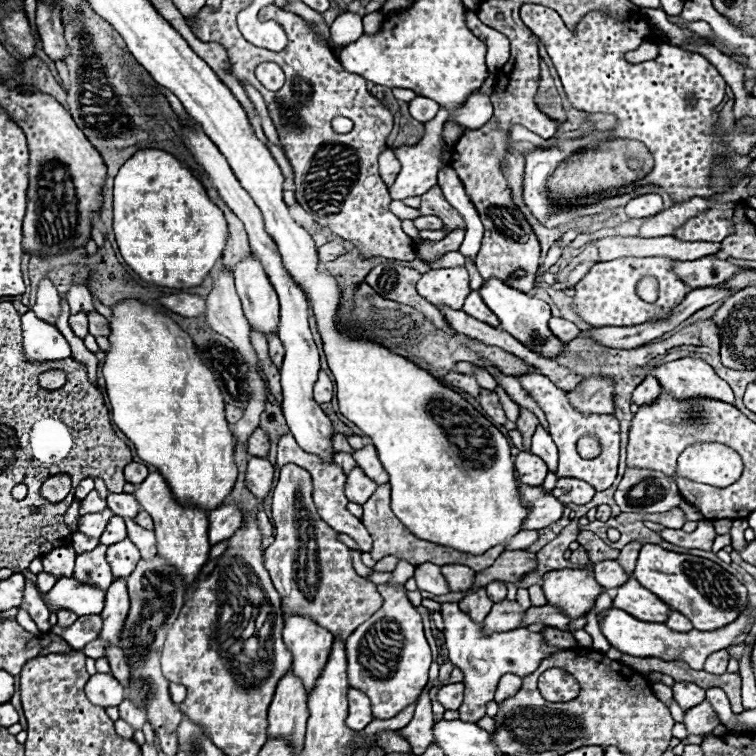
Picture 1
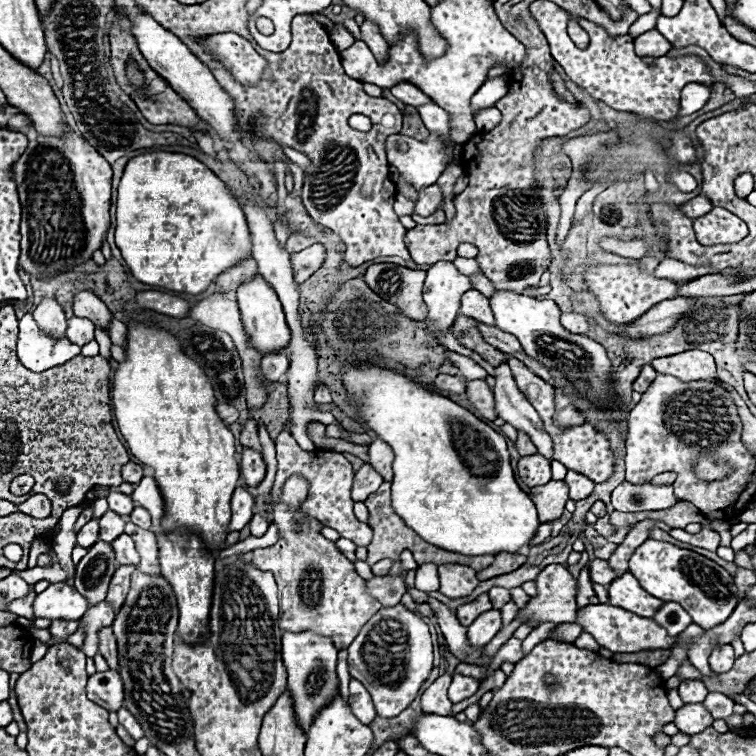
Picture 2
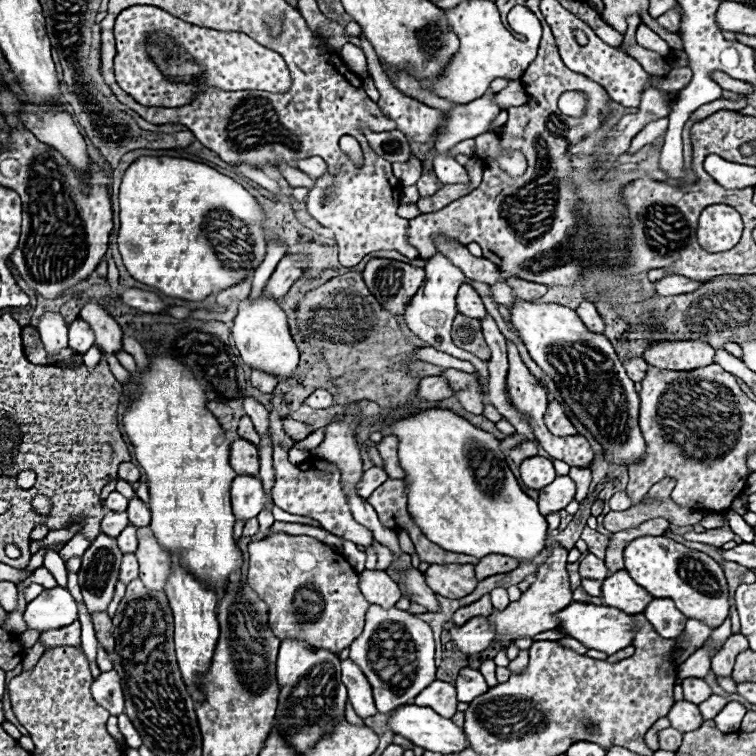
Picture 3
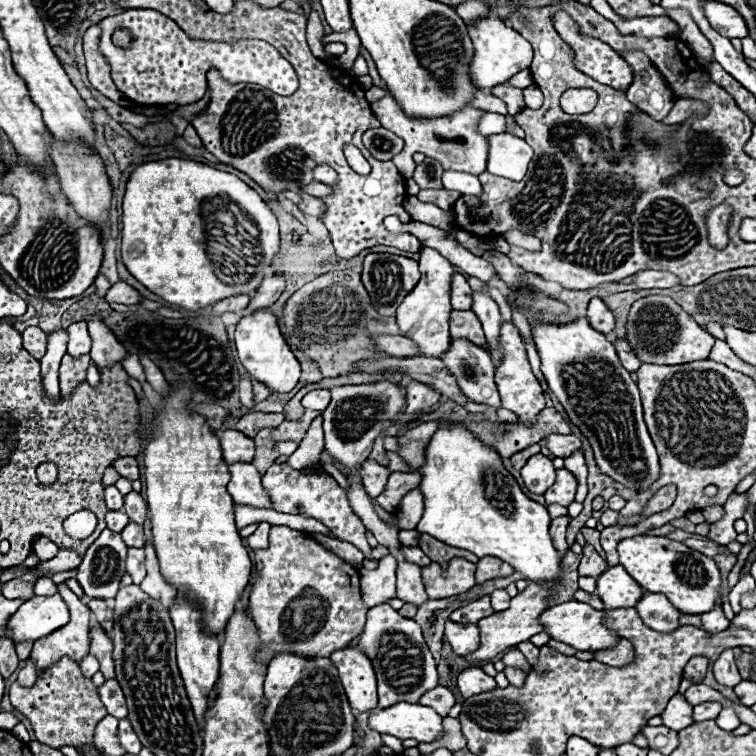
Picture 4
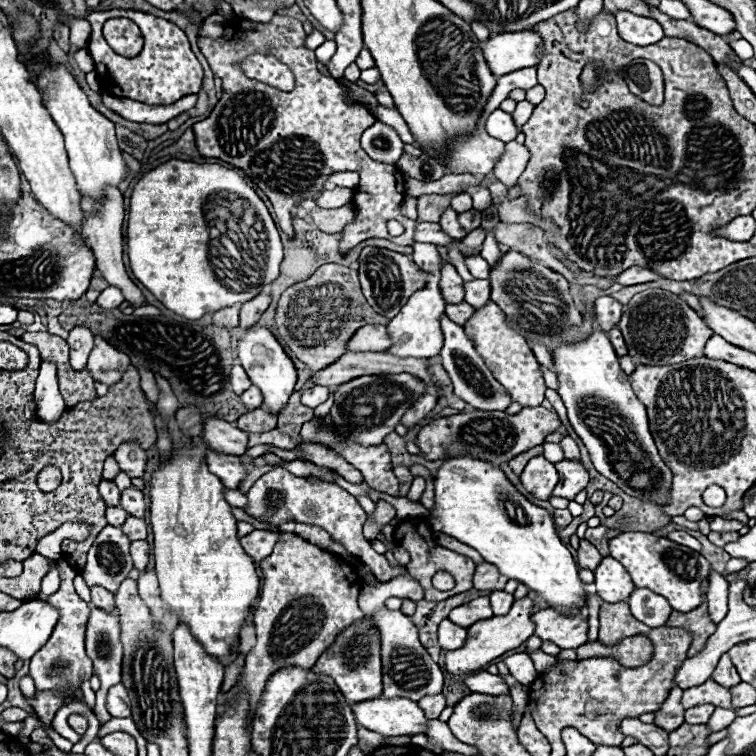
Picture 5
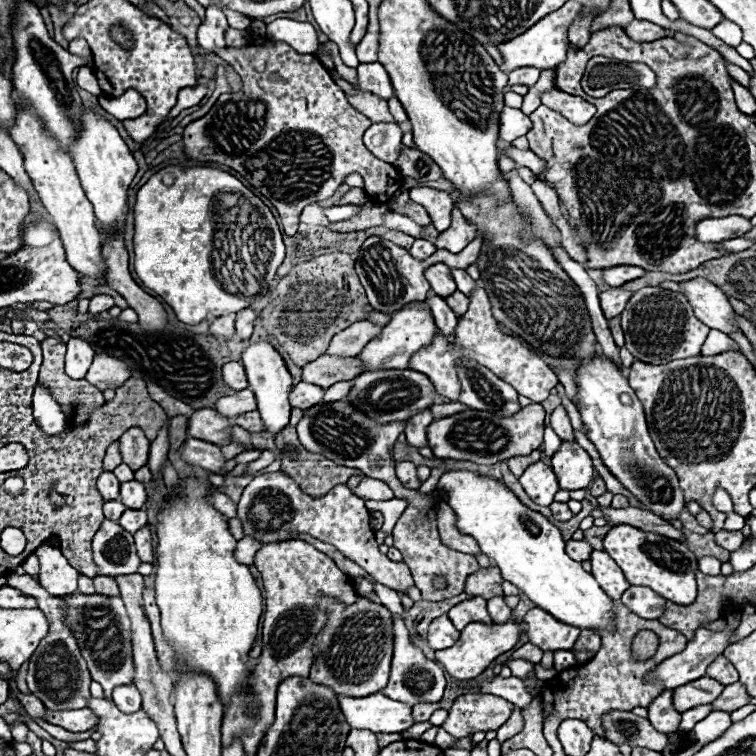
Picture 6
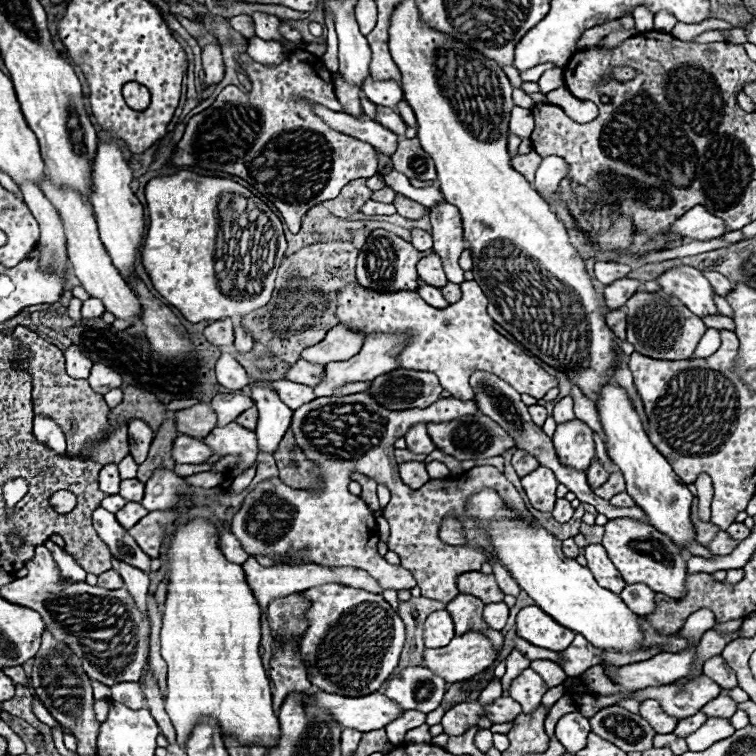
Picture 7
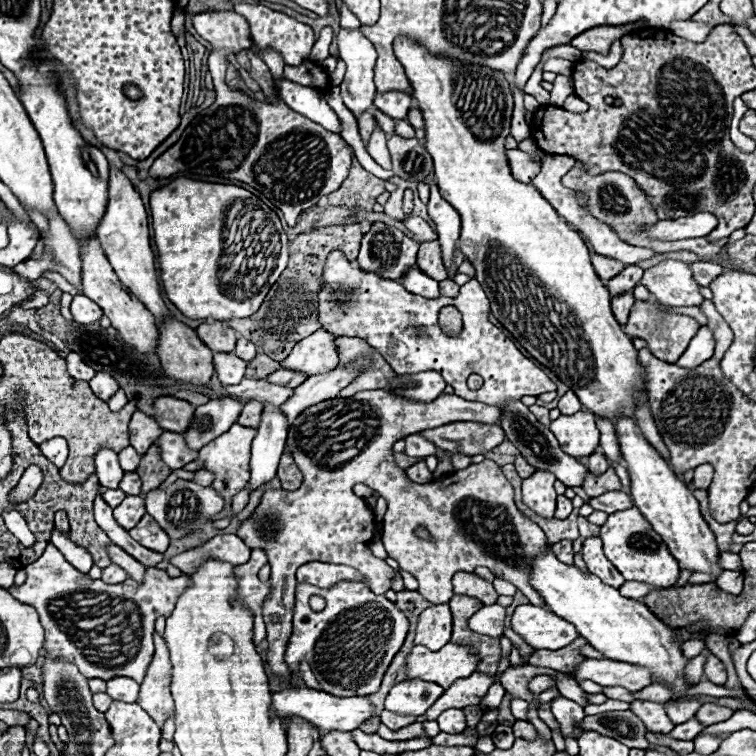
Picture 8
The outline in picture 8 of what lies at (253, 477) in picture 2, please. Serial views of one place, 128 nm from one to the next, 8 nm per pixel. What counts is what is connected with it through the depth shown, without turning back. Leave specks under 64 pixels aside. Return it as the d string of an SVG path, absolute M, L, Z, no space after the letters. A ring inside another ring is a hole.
M160 396L154 398L154 420L160 424L162 430L170 432L184 432L192 422L194 406L186 400L174 396Z

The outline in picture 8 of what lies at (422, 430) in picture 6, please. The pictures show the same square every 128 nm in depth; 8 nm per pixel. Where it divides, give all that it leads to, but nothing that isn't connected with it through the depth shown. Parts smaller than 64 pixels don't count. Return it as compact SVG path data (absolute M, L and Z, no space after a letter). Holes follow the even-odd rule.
M410 434L410 436L404 438L404 442L406 442L404 454L414 456L414 458L428 458L428 456L438 452L438 448L432 442L424 440L420 434Z

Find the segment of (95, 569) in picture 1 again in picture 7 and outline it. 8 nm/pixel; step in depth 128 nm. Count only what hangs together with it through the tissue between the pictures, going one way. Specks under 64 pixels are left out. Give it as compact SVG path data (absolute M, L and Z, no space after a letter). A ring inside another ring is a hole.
M96 508L94 512L94 528L100 538L108 544L114 558L124 560L140 570L150 570L150 556L144 556L140 546L132 540L132 536L116 522L116 516L104 508Z

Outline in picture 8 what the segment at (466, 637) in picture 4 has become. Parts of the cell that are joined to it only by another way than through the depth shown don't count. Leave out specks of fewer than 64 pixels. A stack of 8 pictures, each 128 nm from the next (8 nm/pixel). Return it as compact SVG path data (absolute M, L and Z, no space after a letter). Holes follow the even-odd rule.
M434 604L418 616L414 642L430 650L440 650L444 644L450 642L450 634L452 634L452 616L448 604Z

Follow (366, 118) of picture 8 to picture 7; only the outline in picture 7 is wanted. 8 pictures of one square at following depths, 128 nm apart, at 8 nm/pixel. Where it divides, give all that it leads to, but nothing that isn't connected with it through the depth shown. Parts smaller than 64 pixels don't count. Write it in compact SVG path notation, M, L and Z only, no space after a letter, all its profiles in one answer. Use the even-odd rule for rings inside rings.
M338 76L338 80L334 80L336 96L340 100L340 104L352 114L352 116L360 116L362 114L362 106L360 106L360 88L346 82L342 76Z

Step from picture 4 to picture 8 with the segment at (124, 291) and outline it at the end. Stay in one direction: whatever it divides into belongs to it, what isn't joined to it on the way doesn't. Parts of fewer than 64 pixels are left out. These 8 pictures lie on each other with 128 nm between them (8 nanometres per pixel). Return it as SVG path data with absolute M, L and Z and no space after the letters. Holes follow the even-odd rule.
M76 294L72 298L70 310L72 310L74 322L78 322L78 324L92 324L92 322L98 322L102 318L100 306L96 302L92 302L90 298L86 298L84 294Z

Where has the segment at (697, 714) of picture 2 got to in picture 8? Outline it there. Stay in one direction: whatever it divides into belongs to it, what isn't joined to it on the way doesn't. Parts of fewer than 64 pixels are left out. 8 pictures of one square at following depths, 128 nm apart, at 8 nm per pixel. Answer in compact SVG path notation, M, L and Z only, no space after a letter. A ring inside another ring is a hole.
M632 700L630 710L644 722L648 732L668 734L674 728L674 724L668 720L662 704L648 702L648 700Z

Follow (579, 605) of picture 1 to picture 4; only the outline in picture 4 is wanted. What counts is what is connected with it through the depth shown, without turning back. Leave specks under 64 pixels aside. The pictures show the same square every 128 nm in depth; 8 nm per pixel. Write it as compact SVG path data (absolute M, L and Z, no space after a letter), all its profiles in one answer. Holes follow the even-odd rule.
M558 516L558 518L554 518L552 524L550 524L550 536L552 536L554 546L560 550L562 556L564 556L564 552L566 552L566 548L568 548L566 540L564 540L566 528L568 528L568 516ZM530 584L524 592L520 592L518 596L512 598L510 608L504 612L496 612L484 620L478 622L478 630L480 630L480 644L474 652L466 654L464 660L466 662L488 662L492 660L496 654L500 654L502 650L508 650L512 646L518 646L520 642L530 640L534 634L542 632L542 624L538 622L538 616L548 608L546 606L546 598L552 596L556 592L558 586L554 584Z

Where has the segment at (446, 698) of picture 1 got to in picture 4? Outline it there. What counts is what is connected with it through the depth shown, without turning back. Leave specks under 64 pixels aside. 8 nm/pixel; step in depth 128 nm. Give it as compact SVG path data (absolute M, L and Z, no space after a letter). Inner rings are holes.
M468 668L458 676L458 688L464 698L470 698L480 692L492 692L498 686L496 686L496 680L488 676L482 668Z

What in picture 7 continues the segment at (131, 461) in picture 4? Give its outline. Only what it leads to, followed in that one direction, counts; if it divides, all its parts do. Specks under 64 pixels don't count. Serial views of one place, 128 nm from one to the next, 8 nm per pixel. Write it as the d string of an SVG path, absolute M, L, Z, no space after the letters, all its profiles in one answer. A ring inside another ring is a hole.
M130 420L128 436L130 436L130 454L134 456L136 464L142 464L154 440L154 430L144 420Z

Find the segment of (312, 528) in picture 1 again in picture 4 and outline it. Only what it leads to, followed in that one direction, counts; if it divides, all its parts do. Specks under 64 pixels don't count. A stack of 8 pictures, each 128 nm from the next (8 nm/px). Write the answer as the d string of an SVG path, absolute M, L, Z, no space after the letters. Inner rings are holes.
M272 526L268 548L256 550L254 558L258 580L252 584L250 592L250 614L260 638L260 648L256 652L258 662L266 664L280 652L290 652L300 658L326 658L332 652L346 648L362 632L366 622L366 606L360 600L358 570L330 550L322 548L310 535L287 526Z

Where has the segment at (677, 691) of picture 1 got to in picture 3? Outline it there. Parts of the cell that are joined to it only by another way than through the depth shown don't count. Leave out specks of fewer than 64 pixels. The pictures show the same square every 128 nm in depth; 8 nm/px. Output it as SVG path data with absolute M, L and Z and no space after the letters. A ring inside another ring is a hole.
M686 678L682 680L682 688L684 688L684 700L692 704L702 704L704 700L708 700L708 696L712 696L710 686L702 678Z

